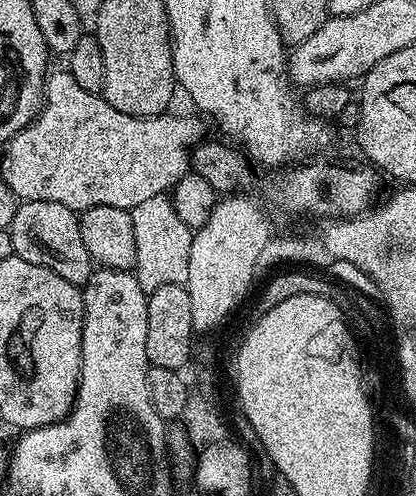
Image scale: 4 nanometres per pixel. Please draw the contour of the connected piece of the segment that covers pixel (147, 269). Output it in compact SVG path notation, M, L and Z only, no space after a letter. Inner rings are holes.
M168 194L156 195L132 207L131 214L135 225L135 274L141 288L148 293L163 285L184 284L194 228L175 217L172 198Z

